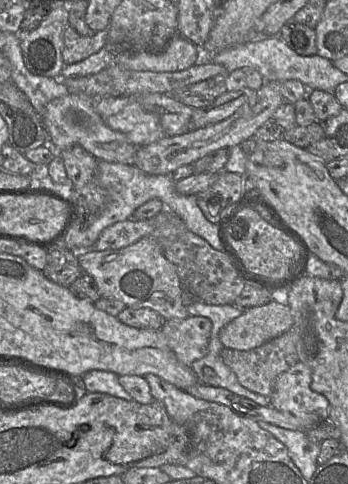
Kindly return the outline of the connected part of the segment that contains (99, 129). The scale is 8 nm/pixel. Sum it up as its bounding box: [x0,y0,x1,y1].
[41,94,137,165]

